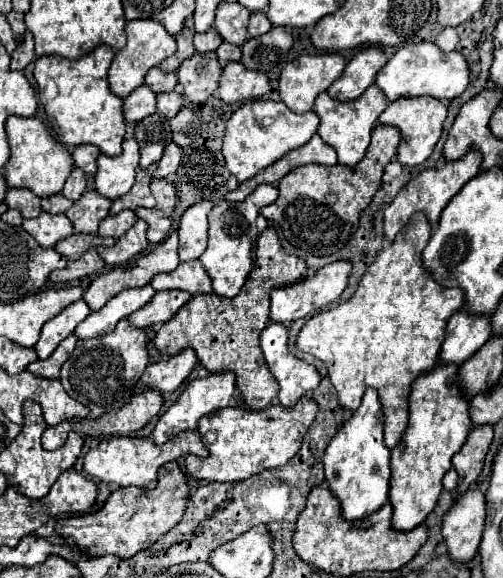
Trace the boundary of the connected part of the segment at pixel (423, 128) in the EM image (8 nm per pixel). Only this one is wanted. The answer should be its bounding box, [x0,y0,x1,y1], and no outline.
[378,97,446,165]

